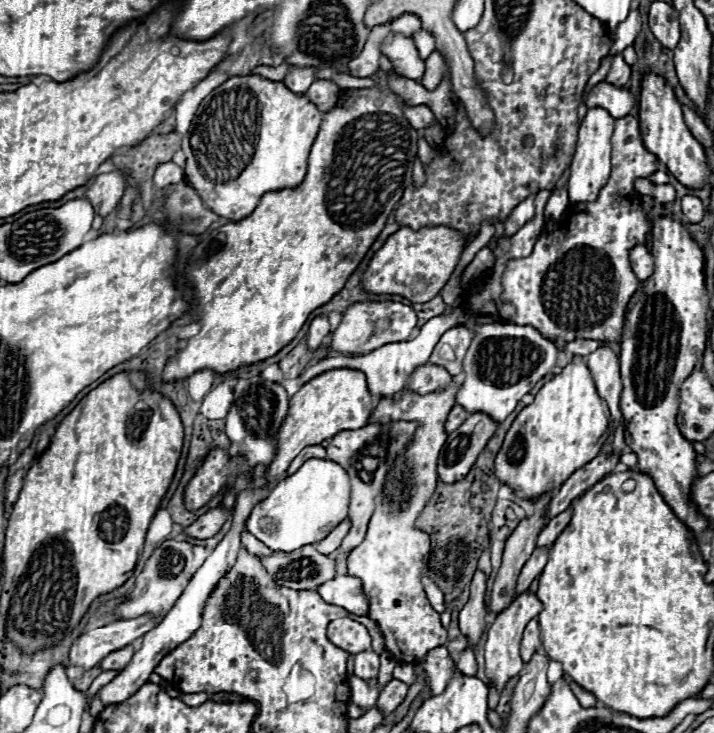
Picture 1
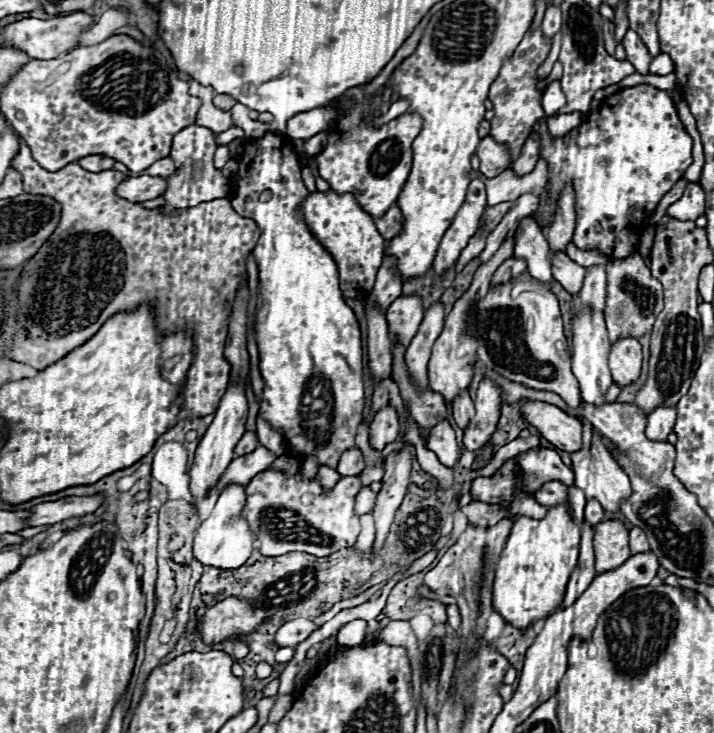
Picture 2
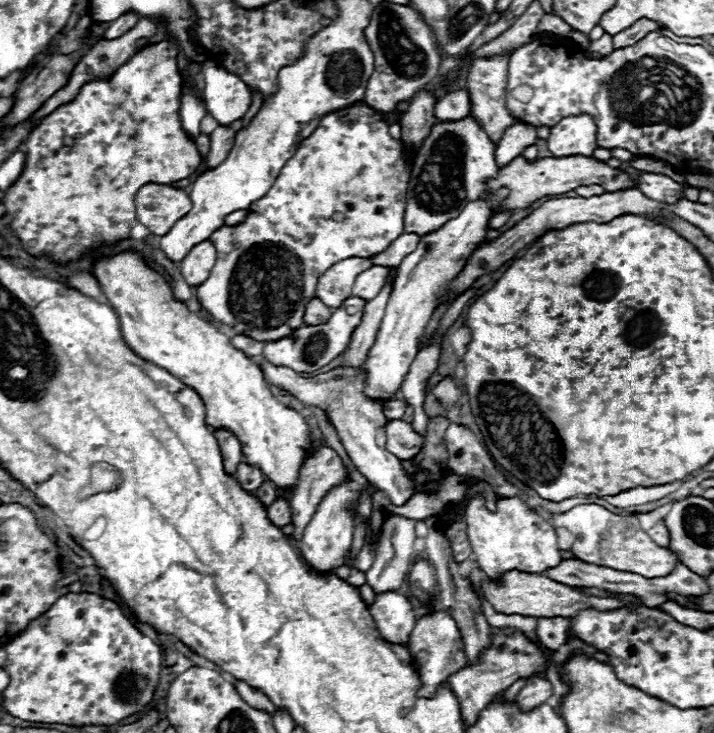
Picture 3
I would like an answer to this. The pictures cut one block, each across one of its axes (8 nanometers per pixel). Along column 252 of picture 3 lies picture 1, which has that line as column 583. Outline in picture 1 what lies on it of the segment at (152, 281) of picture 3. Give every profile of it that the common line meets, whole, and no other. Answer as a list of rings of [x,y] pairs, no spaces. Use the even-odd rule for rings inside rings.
[[[574,358],[542,386],[530,406],[520,410],[494,460],[494,476],[500,484],[510,486],[516,496],[536,500],[560,488],[580,466],[596,458],[610,432],[612,418],[608,406],[596,394],[588,366]]]

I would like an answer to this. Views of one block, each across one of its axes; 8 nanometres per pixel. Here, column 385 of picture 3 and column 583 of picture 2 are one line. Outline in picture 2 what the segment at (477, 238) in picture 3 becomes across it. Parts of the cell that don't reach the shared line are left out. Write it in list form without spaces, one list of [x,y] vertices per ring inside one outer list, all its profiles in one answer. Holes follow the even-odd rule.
[[[586,310],[582,316],[572,318],[572,372],[580,382],[580,392],[582,400],[586,404],[602,406],[606,402],[606,390],[614,384],[610,370],[608,370],[608,354],[610,354],[610,342],[608,342],[608,332],[604,324],[604,314],[602,312],[592,312]]]

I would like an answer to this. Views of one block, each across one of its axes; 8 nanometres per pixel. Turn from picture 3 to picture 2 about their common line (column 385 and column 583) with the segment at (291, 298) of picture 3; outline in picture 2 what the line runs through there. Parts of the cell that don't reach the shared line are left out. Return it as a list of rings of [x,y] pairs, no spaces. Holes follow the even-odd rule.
[[[648,84],[624,88],[614,96],[604,98],[600,108],[590,112],[586,122],[562,138],[550,136],[544,118],[536,122],[532,132],[536,132],[540,138],[540,158],[544,158],[548,164],[548,180],[552,184],[552,214],[548,226],[544,226],[542,232],[546,234],[552,226],[556,200],[560,198],[562,188],[572,184],[576,194],[574,244],[580,250],[600,250],[610,260],[630,258],[636,252],[636,244],[640,240],[640,234],[636,232],[644,230],[662,196],[684,176],[684,170],[688,170],[692,164],[692,138],[686,134],[672,98],[664,90]]]

